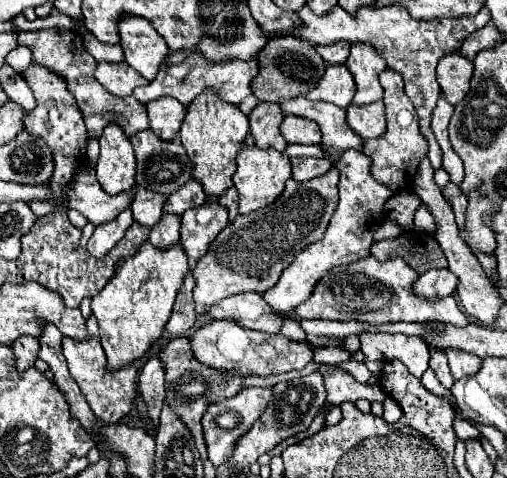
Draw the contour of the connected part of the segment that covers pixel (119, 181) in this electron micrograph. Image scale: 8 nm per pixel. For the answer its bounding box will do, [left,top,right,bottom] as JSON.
[97,123,135,195]

